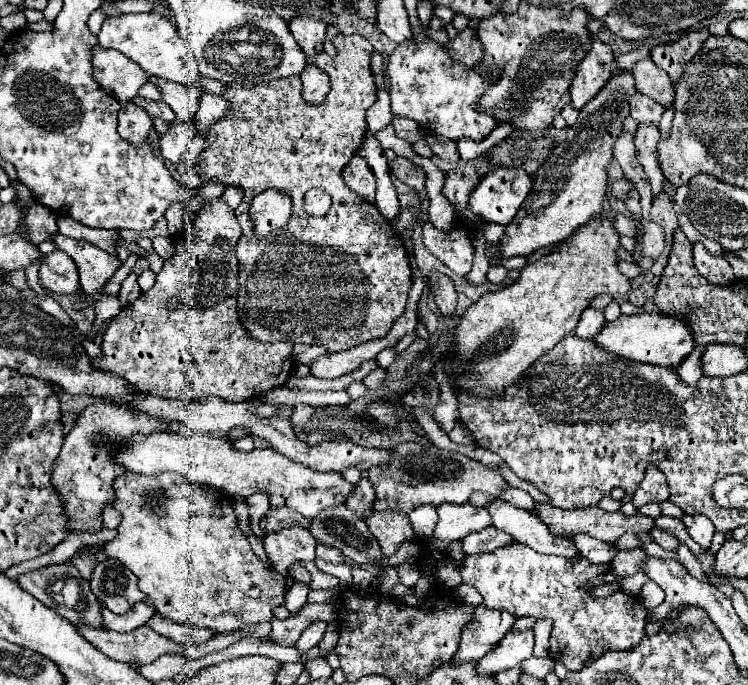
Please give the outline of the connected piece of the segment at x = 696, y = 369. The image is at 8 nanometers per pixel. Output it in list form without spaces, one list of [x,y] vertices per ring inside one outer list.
[[[698,345],[698,347],[690,353],[690,357],[680,365],[678,375],[682,377],[684,383],[688,383],[688,385],[696,385],[696,381],[704,375],[704,373],[702,373],[702,359],[700,359],[702,353],[704,353],[704,347]]]

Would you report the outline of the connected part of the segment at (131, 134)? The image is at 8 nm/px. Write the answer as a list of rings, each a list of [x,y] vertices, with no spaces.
[[[122,103],[122,109],[118,113],[118,133],[124,141],[134,147],[142,147],[150,137],[150,129],[152,121],[142,107],[134,103]]]

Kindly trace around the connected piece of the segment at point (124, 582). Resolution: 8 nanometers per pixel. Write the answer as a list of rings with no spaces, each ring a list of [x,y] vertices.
[[[106,559],[96,565],[90,579],[90,589],[96,599],[100,599],[102,605],[116,615],[126,613],[138,601],[146,601],[138,589],[136,575],[118,559]]]

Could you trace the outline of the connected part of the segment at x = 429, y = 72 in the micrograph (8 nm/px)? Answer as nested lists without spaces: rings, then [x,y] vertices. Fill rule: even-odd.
[[[406,41],[398,45],[388,57],[386,73],[392,113],[396,117],[416,121],[424,131],[442,135],[452,141],[468,137],[480,143],[498,125],[496,117],[478,111],[482,93],[502,75],[502,69],[498,69],[496,65],[488,67],[484,77],[476,67],[466,67],[464,63],[454,61],[450,53],[434,41]]]

